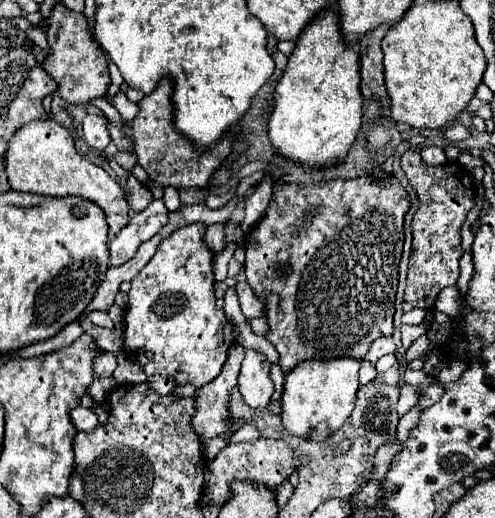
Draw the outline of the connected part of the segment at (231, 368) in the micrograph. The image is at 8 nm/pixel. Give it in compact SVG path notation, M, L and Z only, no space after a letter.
M233 343L219 377L215 377L211 385L203 385L197 391L197 411L193 417L193 425L201 441L207 441L215 435L225 433L231 425L225 419L231 415L229 395L231 395L231 389L237 385L237 373L243 361L243 353L245 353L243 345Z

